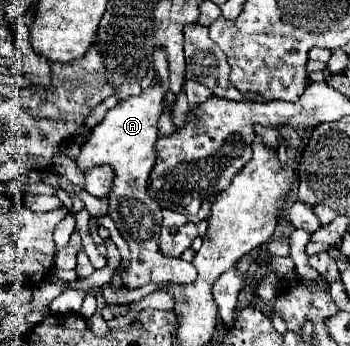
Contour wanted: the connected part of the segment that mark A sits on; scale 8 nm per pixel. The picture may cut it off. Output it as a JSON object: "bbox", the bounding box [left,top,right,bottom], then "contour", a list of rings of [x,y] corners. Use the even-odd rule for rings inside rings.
{"bbox":[77,47,197,289],"contour":[[[161,47],[153,51],[153,65],[159,75],[159,83],[147,87],[141,91],[137,97],[129,97],[119,101],[113,109],[107,111],[105,119],[91,129],[89,139],[81,147],[81,155],[77,157],[77,165],[81,171],[107,163],[115,169],[115,179],[113,179],[113,189],[111,189],[111,199],[109,199],[109,217],[115,221],[121,237],[127,241],[129,251],[131,251],[131,261],[121,273],[121,281],[129,289],[143,287],[147,283],[163,285],[169,281],[175,283],[193,283],[197,277],[197,269],[183,261],[181,257],[167,257],[161,255],[159,249],[159,227],[161,227],[161,207],[147,197],[147,179],[153,169],[153,163],[157,161],[155,153],[155,143],[159,139],[159,117],[165,109],[163,99],[169,89],[169,77],[167,77],[167,59],[163,59]]]}

